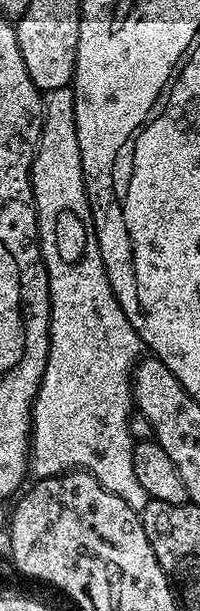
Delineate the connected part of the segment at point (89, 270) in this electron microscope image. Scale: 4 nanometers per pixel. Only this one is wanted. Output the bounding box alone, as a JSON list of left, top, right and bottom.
[29,89,148,511]

